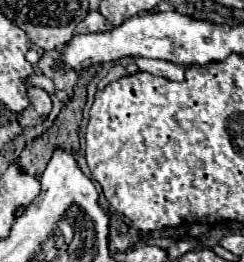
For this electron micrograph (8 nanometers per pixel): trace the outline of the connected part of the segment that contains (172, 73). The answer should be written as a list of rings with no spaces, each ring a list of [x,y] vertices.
[[[136,58],[136,66],[138,70],[142,72],[148,72],[148,74],[154,74],[154,76],[164,76],[168,80],[184,80],[184,68],[182,66],[176,66],[172,62],[166,62],[166,60],[152,60],[152,58]]]

